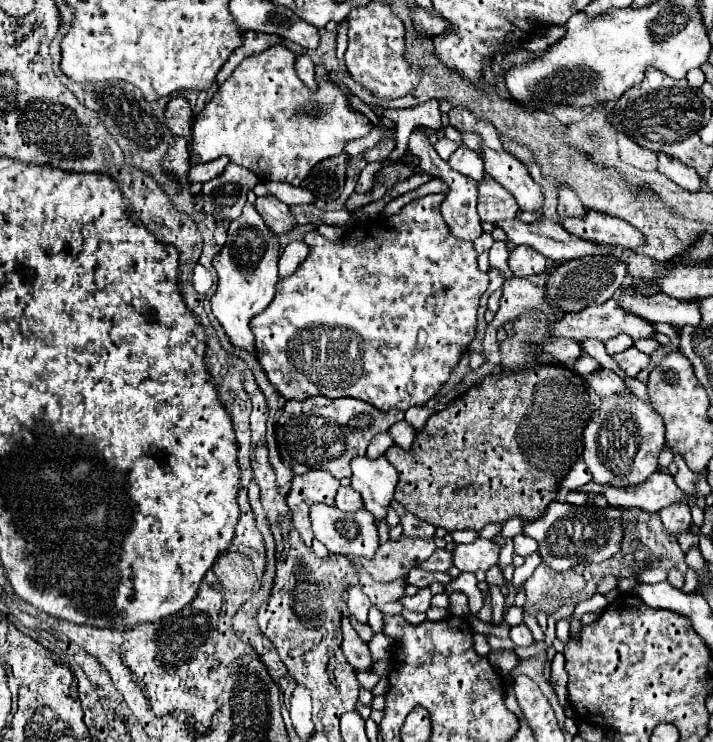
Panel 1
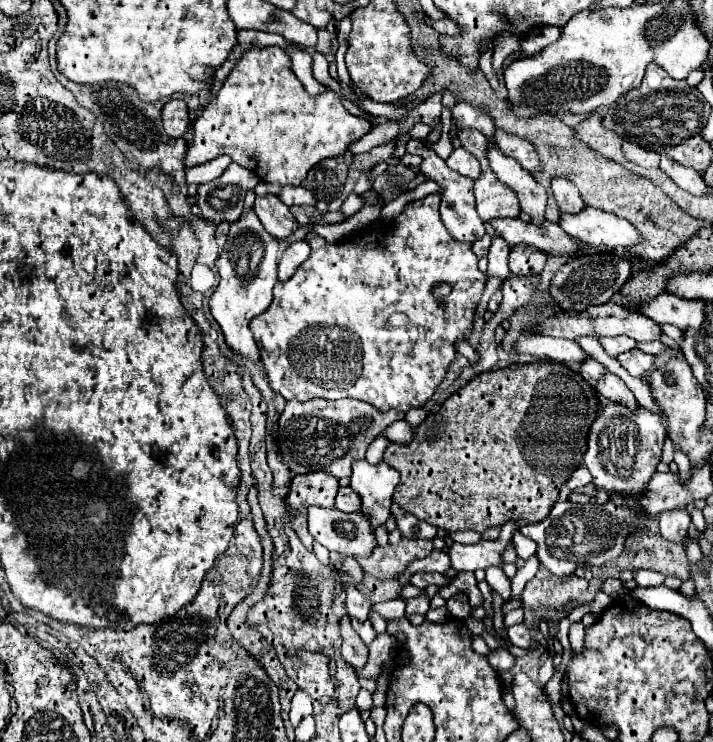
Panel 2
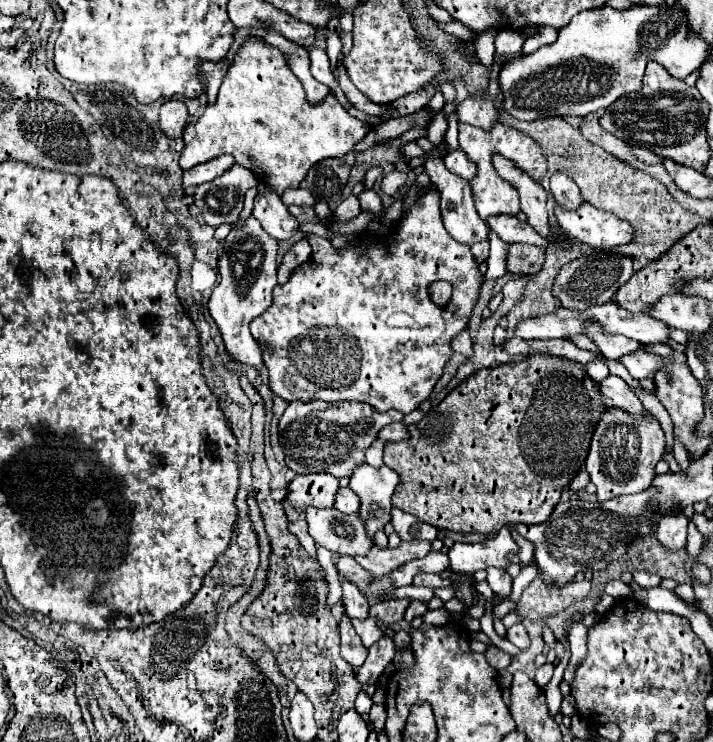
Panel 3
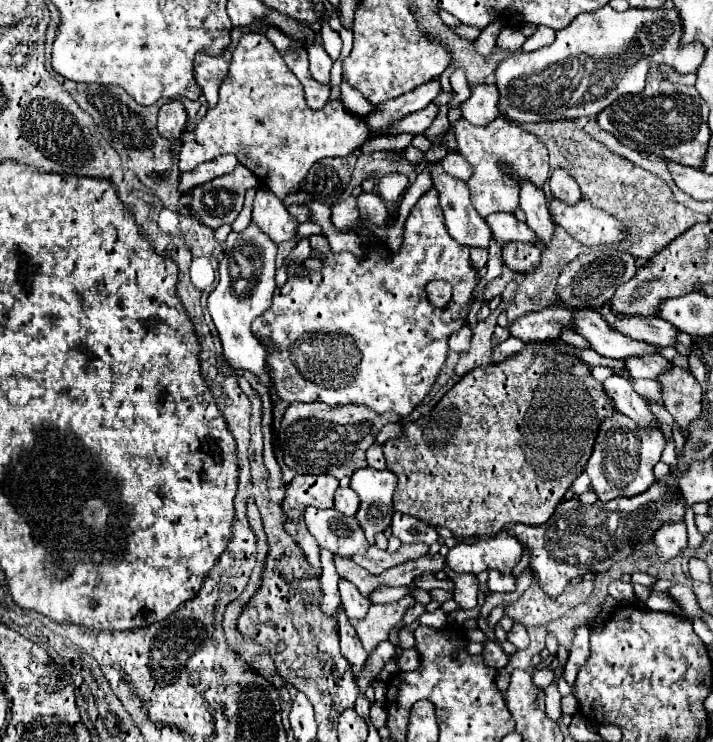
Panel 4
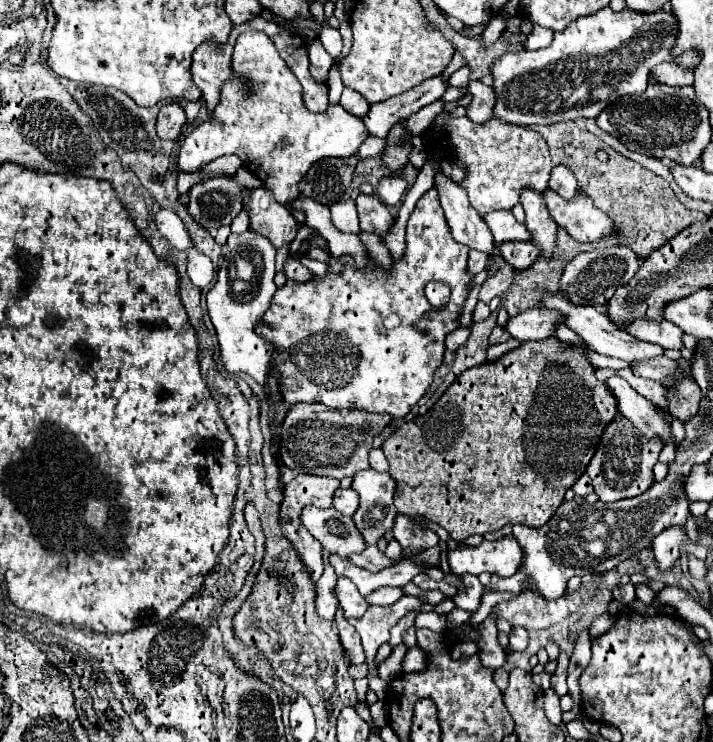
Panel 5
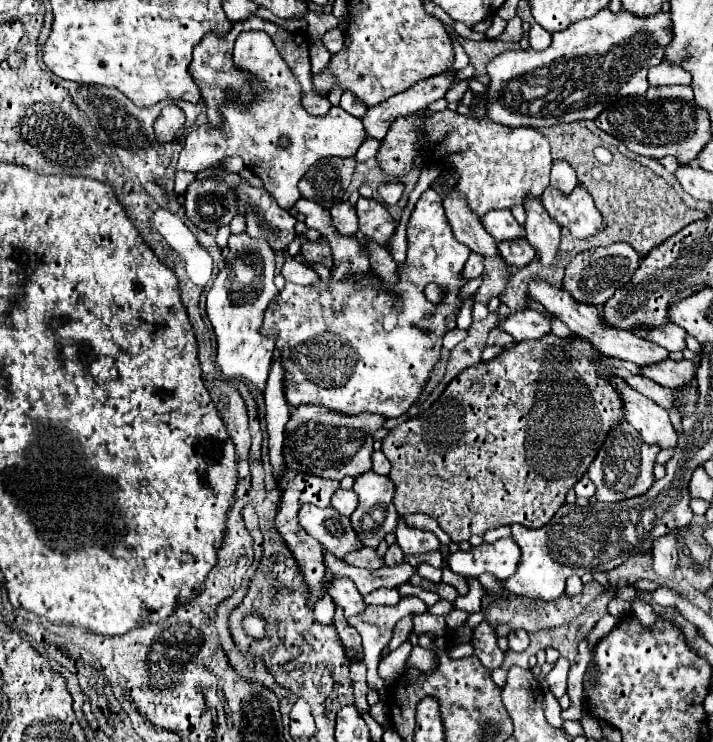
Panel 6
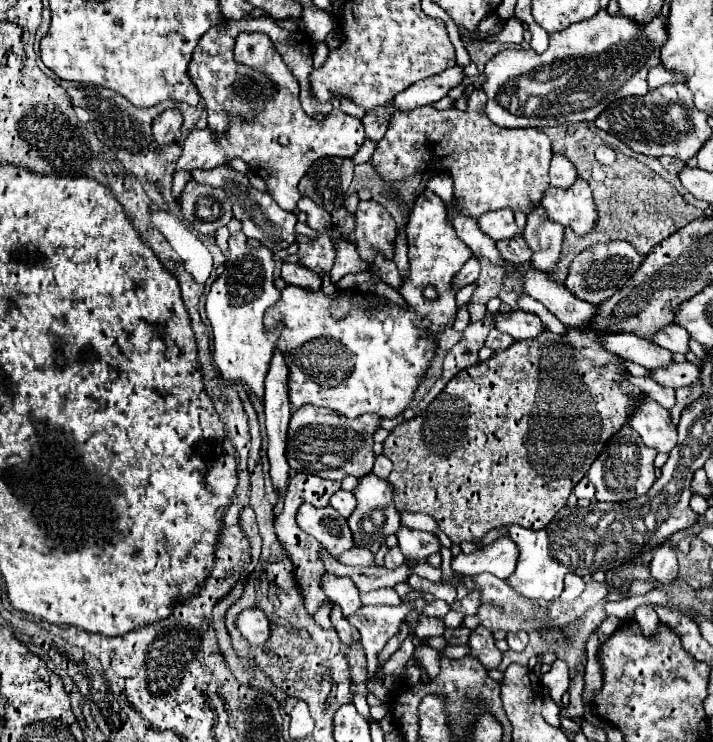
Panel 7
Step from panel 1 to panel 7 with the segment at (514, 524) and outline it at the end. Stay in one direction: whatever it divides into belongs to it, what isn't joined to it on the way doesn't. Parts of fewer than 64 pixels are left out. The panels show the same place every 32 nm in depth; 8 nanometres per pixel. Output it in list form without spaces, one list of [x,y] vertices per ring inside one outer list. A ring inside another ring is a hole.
[[[500,538],[474,554],[458,554],[452,558],[452,568],[462,574],[490,572],[498,578],[508,578],[516,568],[518,548],[510,538]]]

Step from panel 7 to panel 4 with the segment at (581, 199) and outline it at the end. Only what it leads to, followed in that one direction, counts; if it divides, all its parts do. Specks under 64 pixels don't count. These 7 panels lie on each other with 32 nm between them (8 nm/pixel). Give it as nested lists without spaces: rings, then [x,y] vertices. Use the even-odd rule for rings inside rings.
[[[550,198],[550,214],[558,226],[562,226],[572,238],[582,244],[610,244],[618,242],[626,236],[626,228],[614,220],[608,212],[602,212],[590,204],[590,200],[582,198],[576,204],[564,204]]]

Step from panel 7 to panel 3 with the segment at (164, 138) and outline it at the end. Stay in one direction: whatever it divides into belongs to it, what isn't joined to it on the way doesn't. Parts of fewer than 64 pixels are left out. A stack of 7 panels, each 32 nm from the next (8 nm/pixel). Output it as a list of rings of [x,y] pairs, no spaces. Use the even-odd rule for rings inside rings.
[[[168,100],[160,108],[160,130],[168,138],[180,138],[188,124],[188,110],[180,100]]]

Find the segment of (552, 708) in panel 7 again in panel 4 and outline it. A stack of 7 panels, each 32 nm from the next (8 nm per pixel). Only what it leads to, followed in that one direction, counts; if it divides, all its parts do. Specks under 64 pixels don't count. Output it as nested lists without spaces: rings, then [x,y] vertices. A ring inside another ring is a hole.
[[[552,682],[544,692],[546,692],[546,714],[550,716],[550,720],[558,722],[560,716],[562,716],[562,710],[560,710],[560,698],[562,698],[562,696],[558,694],[554,682]]]

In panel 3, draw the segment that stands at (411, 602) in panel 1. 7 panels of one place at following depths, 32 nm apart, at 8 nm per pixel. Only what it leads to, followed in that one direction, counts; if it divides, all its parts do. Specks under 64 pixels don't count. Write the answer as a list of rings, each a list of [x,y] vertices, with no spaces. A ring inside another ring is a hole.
[[[412,600],[410,608],[408,608],[408,610],[406,610],[406,614],[404,614],[404,620],[410,624],[416,616],[422,616],[426,610],[428,610],[428,606],[426,606],[424,602],[416,602],[416,600]]]

